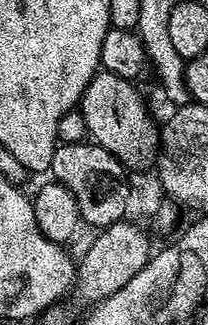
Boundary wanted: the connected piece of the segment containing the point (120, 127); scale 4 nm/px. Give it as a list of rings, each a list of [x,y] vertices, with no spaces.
[[[98,71],[87,83],[79,106],[89,137],[121,160],[126,170],[154,168],[161,147],[158,122],[153,122],[138,86],[114,73]]]

